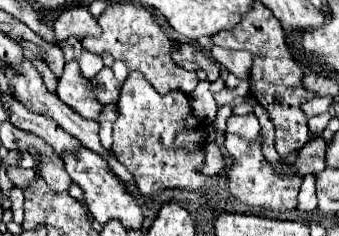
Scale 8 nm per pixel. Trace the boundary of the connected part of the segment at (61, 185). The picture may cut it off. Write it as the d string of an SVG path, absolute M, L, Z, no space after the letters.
M37 146L39 154L41 154L41 178L45 178L45 182L49 186L53 186L57 192L67 192L73 184L73 180L69 178L69 174L63 170L63 162L59 160L59 156L55 154L45 154L45 146Z

